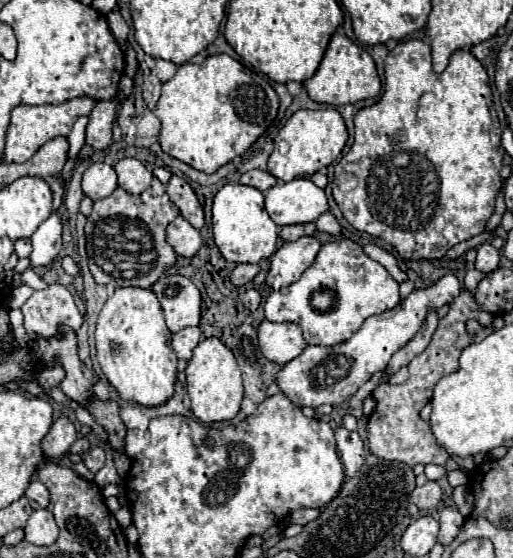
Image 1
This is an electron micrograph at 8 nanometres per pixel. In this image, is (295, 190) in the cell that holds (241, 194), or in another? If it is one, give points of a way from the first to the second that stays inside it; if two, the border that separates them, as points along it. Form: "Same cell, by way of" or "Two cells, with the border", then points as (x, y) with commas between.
Two cells, with the border (263, 192), (266, 211), (268, 212), (270, 219), (272, 219), (272, 221), (274, 221), (276, 225), (279, 225), (279, 227)

